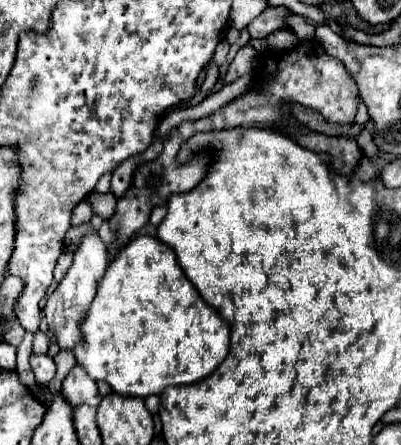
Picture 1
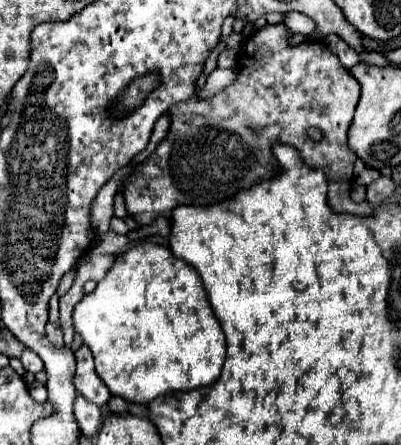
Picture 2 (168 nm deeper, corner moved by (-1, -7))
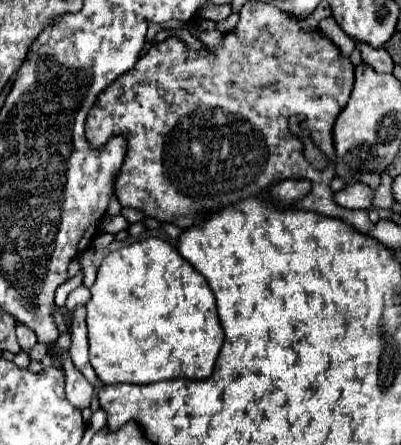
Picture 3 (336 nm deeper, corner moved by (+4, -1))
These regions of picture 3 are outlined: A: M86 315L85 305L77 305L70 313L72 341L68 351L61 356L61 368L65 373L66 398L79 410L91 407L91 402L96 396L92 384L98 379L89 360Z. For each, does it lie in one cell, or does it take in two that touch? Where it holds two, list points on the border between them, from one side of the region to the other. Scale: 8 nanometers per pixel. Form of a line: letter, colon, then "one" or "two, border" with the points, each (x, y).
A: two, border (66, 352), (73, 365), (91, 384)

